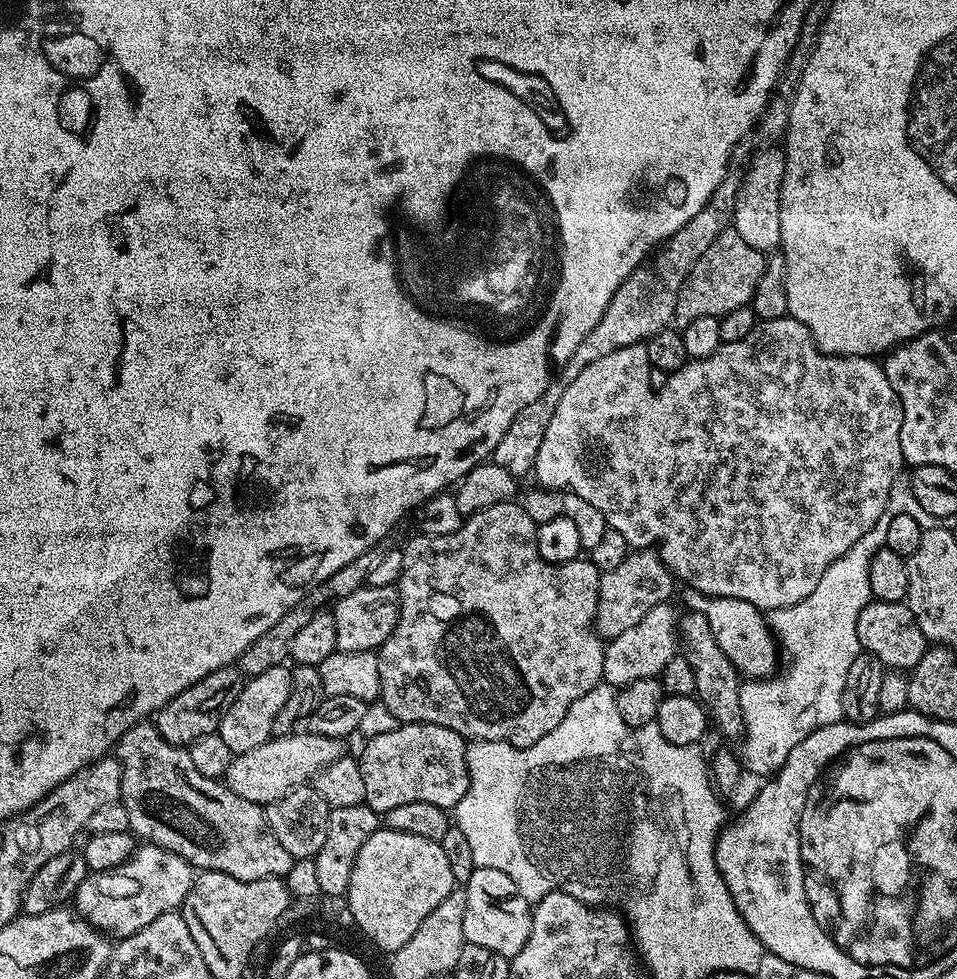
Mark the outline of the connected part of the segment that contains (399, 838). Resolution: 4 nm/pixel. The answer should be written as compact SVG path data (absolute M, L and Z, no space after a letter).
M380 827L358 850L358 858L354 862L354 870L350 874L350 886L346 897L350 906L350 914L353 915L355 927L364 931L385 954L397 952L426 922L426 914L450 894L456 884L454 874L450 874L450 861L438 840L430 838L414 838L414 834L402 834L398 830Z

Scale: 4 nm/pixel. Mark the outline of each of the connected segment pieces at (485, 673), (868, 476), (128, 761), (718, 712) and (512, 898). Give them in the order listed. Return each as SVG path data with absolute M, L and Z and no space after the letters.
M507 500L490 510L478 510L478 514L467 517L454 534L437 536L413 535L408 545L403 545L404 565L398 581L400 593L400 617L386 642L376 652L378 658L378 678L380 679L379 703L394 714L400 724L437 724L454 730L460 736L473 740L501 740L516 748L529 748L538 742L596 684L604 678L605 641L596 633L596 611L601 573L591 559L571 560L568 564L551 564L538 554L537 524L530 514L526 514L523 503Z
M793 316L773 320L761 320L738 342L723 342L714 354L701 360L689 359L677 372L671 373L666 386L657 392L650 388L647 378L648 350L644 344L622 346L606 358L598 358L578 378L564 385L562 398L554 409L554 418L542 434L542 446L538 446L538 458L534 469L535 483L541 488L553 488L555 492L573 492L578 498L586 498L608 527L618 530L626 538L629 549L648 550L658 546L660 559L672 571L673 577L689 584L704 598L738 598L750 602L765 613L794 606L805 600L818 586L826 566L838 562L866 530L885 519L890 508L892 487L905 467L902 454L902 406L890 378L886 378L883 363L870 356L831 356L814 342L812 332Z
M151 719L140 720L134 726L130 726L130 730L126 730L126 734L122 734L122 738L116 743L114 755L122 766L122 786L120 787L119 800L126 806L126 814L130 817L131 831L141 841L157 844L174 854L178 854L187 864L192 865L193 869L200 872L221 872L222 874L230 874L230 878L238 878L239 880L282 878L290 870L294 858L283 848L282 842L278 842L278 838L274 838L274 834L264 817L264 808L254 802L246 802L246 798L238 798L238 794L234 794L228 789L227 783L211 776L198 774L198 770L194 770L194 762L188 757L188 748L176 748L170 742L166 742L162 738L162 734L158 734L156 725Z
M703 611L692 612L689 616L681 615L678 620L678 640L682 645L686 662L690 662L694 670L695 697L708 711L708 719L714 725L715 731L719 732L725 741L739 741L745 733L739 701L742 677L730 662L730 658L722 654L722 646L714 642L714 630L710 630L707 615Z
M475 868L463 889L466 894L466 918L462 921L465 941L474 946L486 946L486 950L494 950L494 954L516 956L518 950L526 946L526 938L530 938L533 909L533 905L522 898L518 886L514 886L502 870Z

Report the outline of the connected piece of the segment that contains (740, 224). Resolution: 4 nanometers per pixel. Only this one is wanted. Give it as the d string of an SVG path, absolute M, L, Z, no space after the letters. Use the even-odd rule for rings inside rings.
M764 146L744 172L744 181L736 188L736 201L731 227L742 234L742 239L754 250L765 254L779 249L782 234L780 191L784 177L784 150L780 146ZM772 248L772 249L771 249Z

